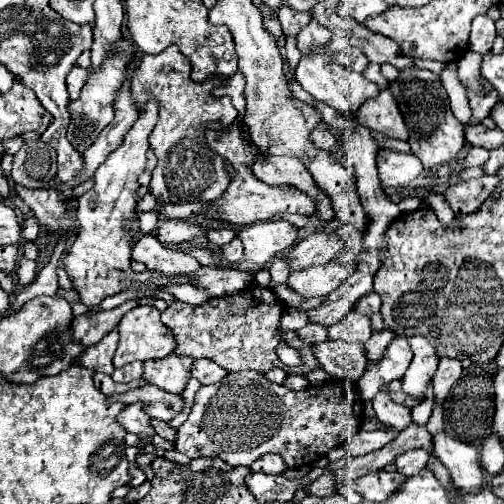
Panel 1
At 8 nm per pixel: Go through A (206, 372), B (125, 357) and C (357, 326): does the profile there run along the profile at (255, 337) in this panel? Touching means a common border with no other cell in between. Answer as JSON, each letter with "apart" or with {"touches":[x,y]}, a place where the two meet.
{"A":{"touches":[212,361]},"B":{"touches":[170,331]},"C":"apart"}

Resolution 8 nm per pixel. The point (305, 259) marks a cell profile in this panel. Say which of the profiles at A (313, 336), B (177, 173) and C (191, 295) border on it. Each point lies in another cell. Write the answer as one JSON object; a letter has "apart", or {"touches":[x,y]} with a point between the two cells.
{"A":"apart","B":"apart","C":"apart"}

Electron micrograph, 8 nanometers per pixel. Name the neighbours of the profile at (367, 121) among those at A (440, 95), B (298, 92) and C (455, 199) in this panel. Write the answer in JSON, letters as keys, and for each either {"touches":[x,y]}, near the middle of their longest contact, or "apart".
{"A":{"touches":[399,111]},"B":"apart","C":"apart"}

